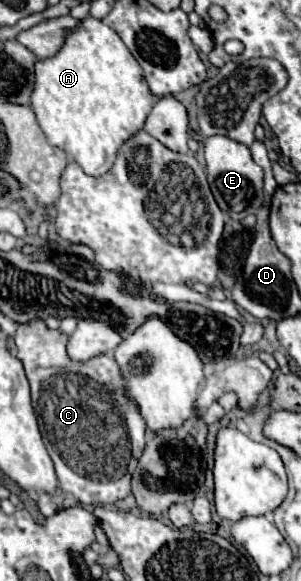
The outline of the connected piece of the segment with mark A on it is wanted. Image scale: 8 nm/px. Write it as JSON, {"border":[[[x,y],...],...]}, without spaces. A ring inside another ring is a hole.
{"border":[[[95,16],[79,20],[51,58],[35,62],[31,108],[37,122],[47,140],[63,148],[91,176],[105,174],[113,166],[123,138],[143,128],[155,100],[129,48],[115,30]]]}

